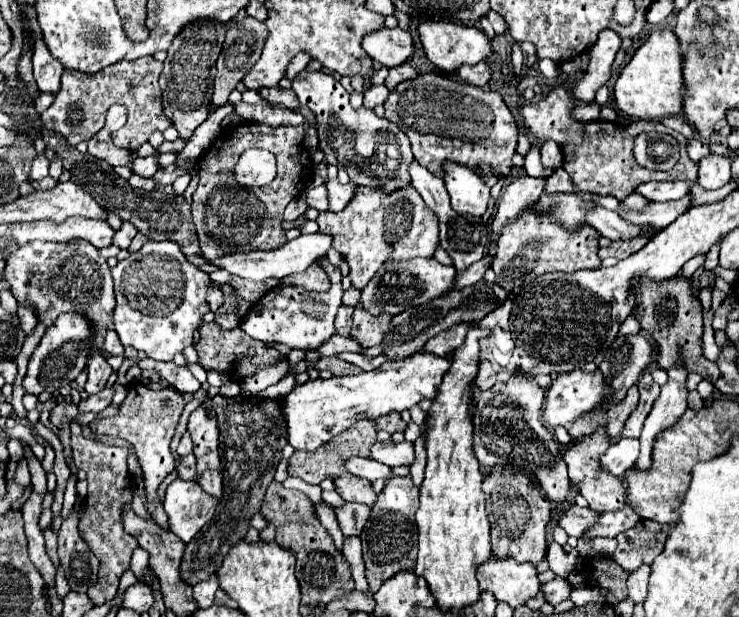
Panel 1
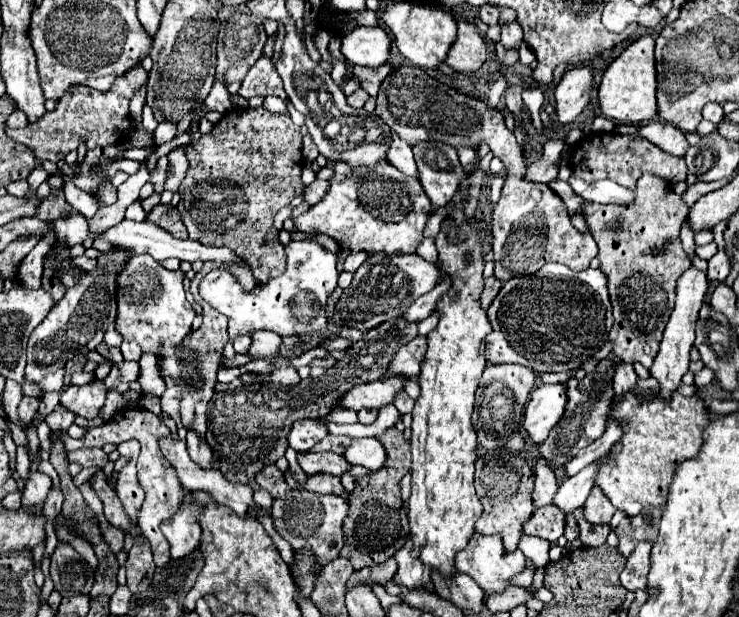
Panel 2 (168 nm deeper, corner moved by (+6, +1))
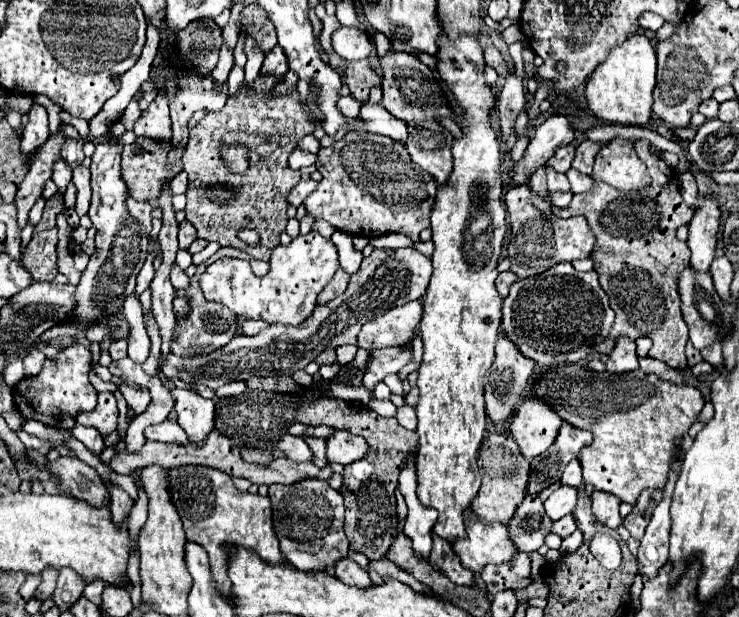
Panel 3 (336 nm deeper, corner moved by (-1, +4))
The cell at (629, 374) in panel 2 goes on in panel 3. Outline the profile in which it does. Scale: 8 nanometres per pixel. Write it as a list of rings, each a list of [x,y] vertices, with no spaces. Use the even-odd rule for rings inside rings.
[[[619,336],[615,340],[613,352],[609,352],[609,360],[605,366],[613,374],[637,370],[639,362],[637,362],[637,354],[635,354],[635,342],[629,336]]]

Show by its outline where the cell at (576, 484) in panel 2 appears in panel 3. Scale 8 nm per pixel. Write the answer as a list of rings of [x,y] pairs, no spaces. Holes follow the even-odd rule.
[[[561,486],[559,490],[555,490],[547,500],[545,500],[545,514],[551,520],[559,520],[567,514],[573,512],[577,504],[577,488],[569,488],[569,486]]]

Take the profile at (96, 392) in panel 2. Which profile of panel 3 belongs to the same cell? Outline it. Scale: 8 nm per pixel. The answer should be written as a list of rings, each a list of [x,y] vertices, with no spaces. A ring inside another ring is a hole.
[[[101,392],[97,408],[91,412],[81,412],[81,416],[77,416],[79,424],[97,428],[103,438],[117,430],[117,420],[119,420],[117,402],[115,402],[115,396],[111,392]]]

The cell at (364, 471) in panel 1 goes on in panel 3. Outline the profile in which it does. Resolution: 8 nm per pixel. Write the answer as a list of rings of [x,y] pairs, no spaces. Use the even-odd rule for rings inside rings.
[[[285,434],[277,442],[273,442],[273,448],[281,450],[291,460],[309,460],[311,462],[311,450],[301,436]]]

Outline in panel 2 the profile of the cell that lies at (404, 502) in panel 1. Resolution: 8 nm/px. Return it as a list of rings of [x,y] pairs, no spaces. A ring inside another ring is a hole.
[[[390,427],[388,431],[384,431],[378,439],[384,443],[384,447],[388,451],[386,467],[372,473],[372,477],[356,479],[356,489],[352,491],[352,495],[348,499],[350,513],[344,519],[346,545],[340,551],[340,555],[348,557],[356,571],[388,561],[398,549],[404,547],[404,543],[410,535],[408,509],[400,497],[400,479],[412,466],[410,443],[404,441],[404,435],[400,431],[396,431],[396,427]]]

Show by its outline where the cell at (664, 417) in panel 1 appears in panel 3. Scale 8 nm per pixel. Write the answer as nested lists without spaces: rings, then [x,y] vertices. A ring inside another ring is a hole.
[[[715,196],[703,200],[687,224],[689,238],[687,246],[691,250],[691,266],[697,272],[709,272],[715,254],[717,230],[719,230],[719,206]]]

